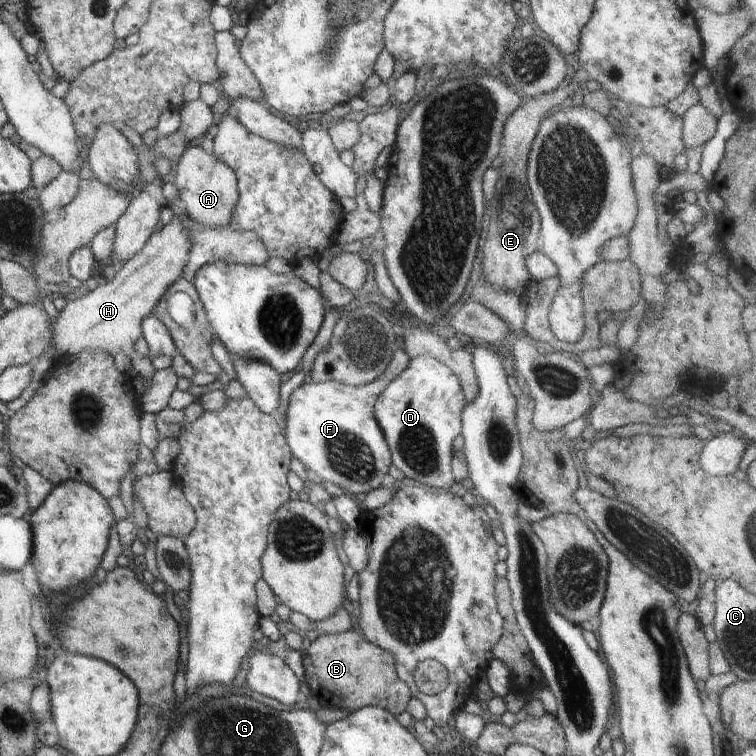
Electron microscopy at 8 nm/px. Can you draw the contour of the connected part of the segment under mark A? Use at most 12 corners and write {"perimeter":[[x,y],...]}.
{"perimeter":[[189,144],[173,183],[202,228],[229,224],[239,190],[224,161]]}

